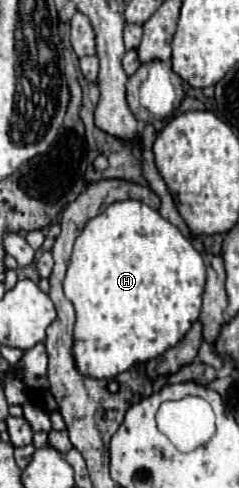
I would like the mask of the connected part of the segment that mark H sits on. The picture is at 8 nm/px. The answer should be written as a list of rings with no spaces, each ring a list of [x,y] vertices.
[[[127,199],[111,203],[85,225],[75,241],[63,285],[67,299],[77,311],[73,355],[79,373],[97,379],[113,379],[135,363],[163,355],[169,347],[177,345],[199,319],[205,289],[205,261],[191,241],[155,209],[141,201]]]

